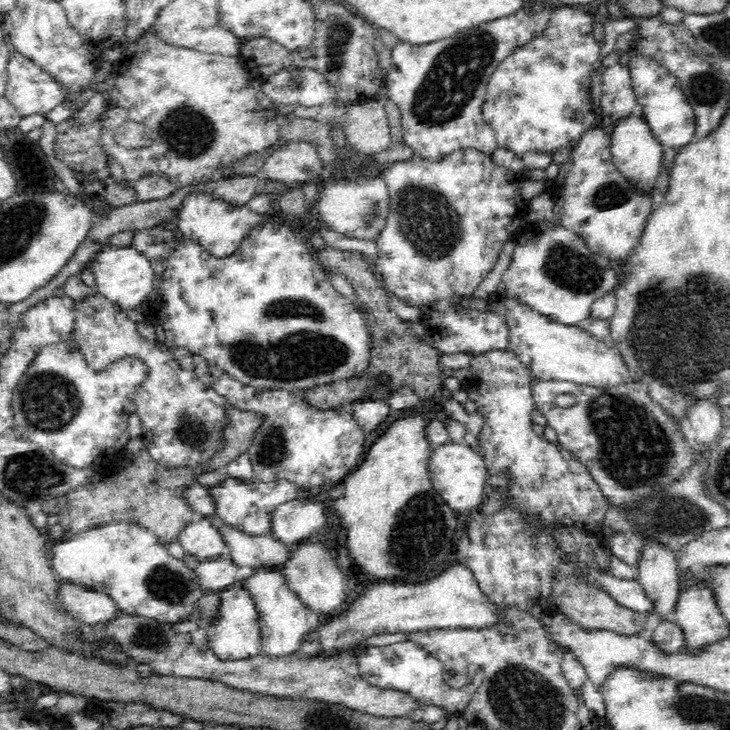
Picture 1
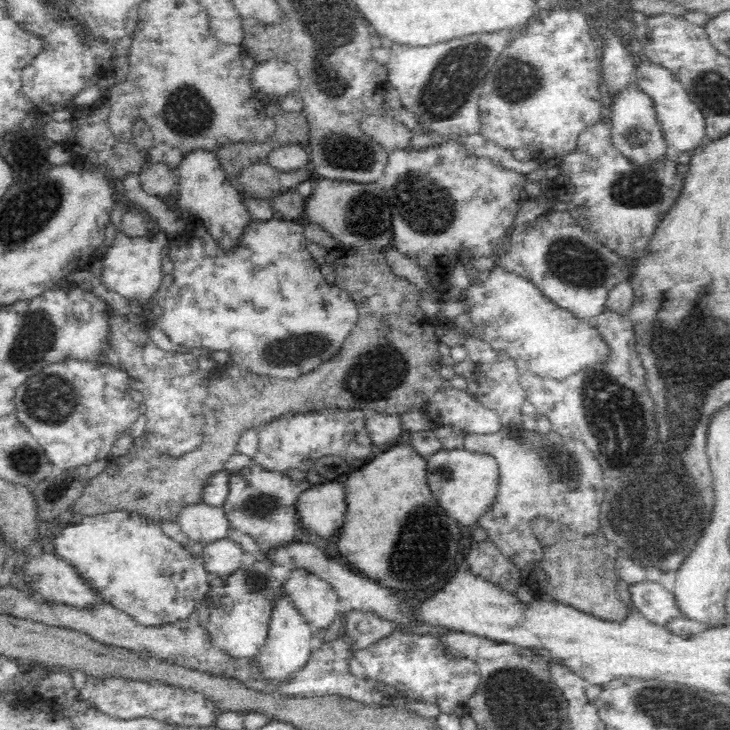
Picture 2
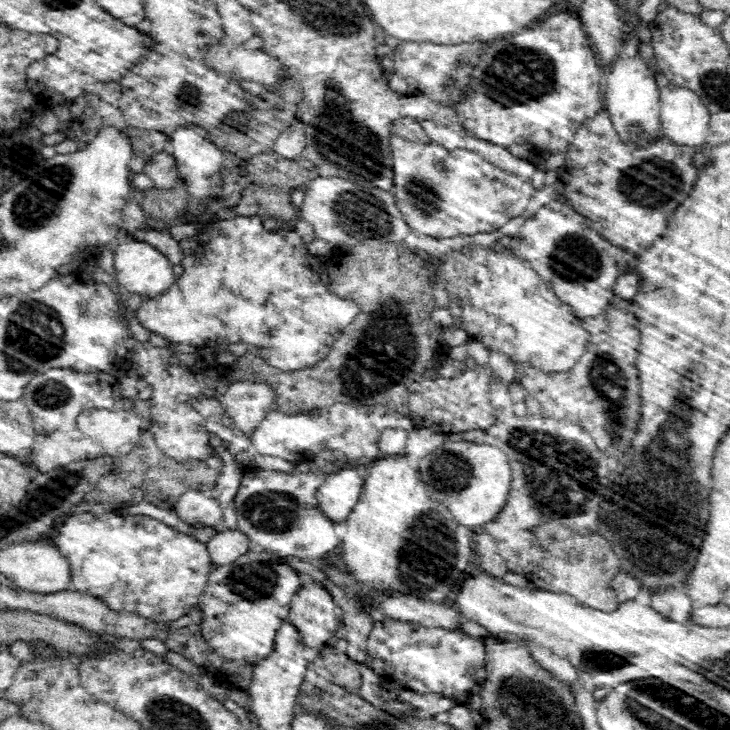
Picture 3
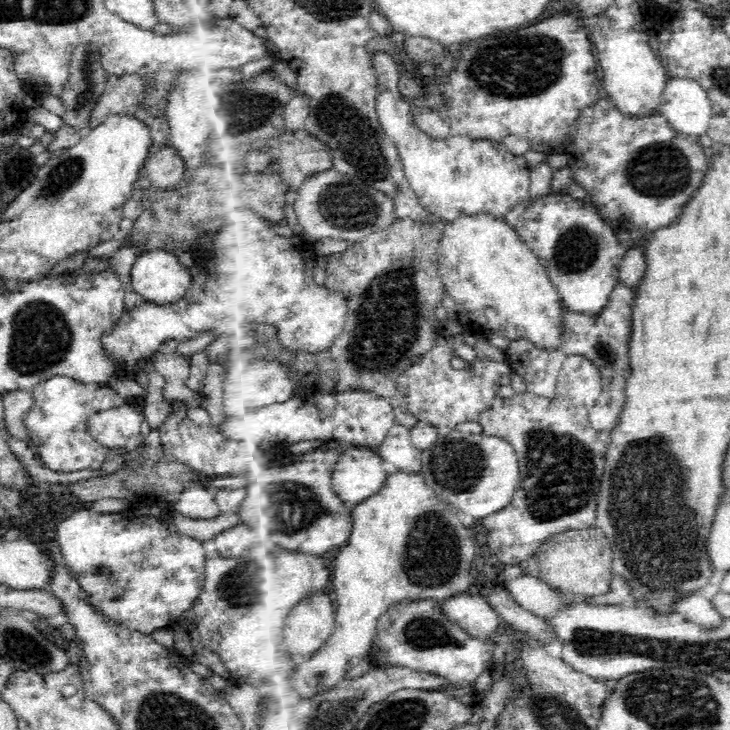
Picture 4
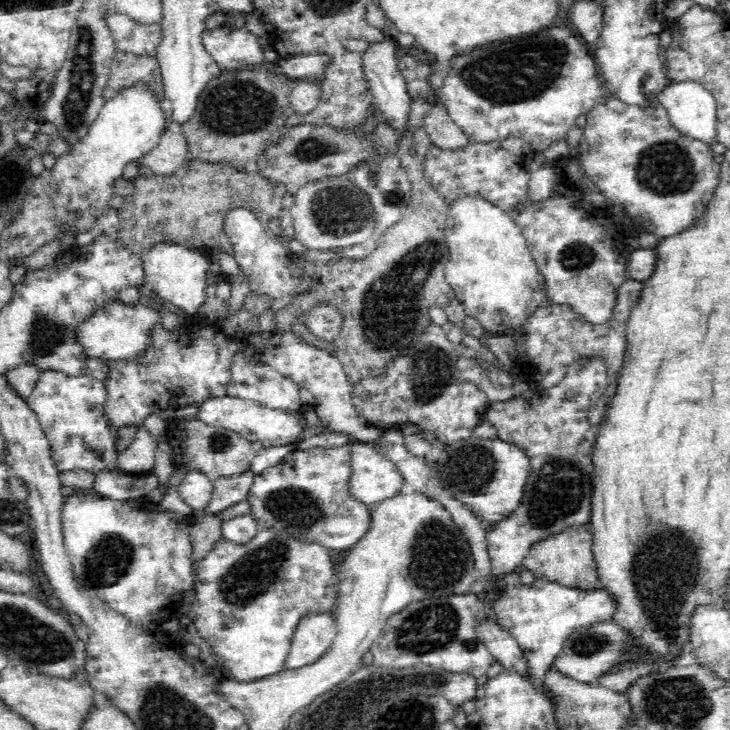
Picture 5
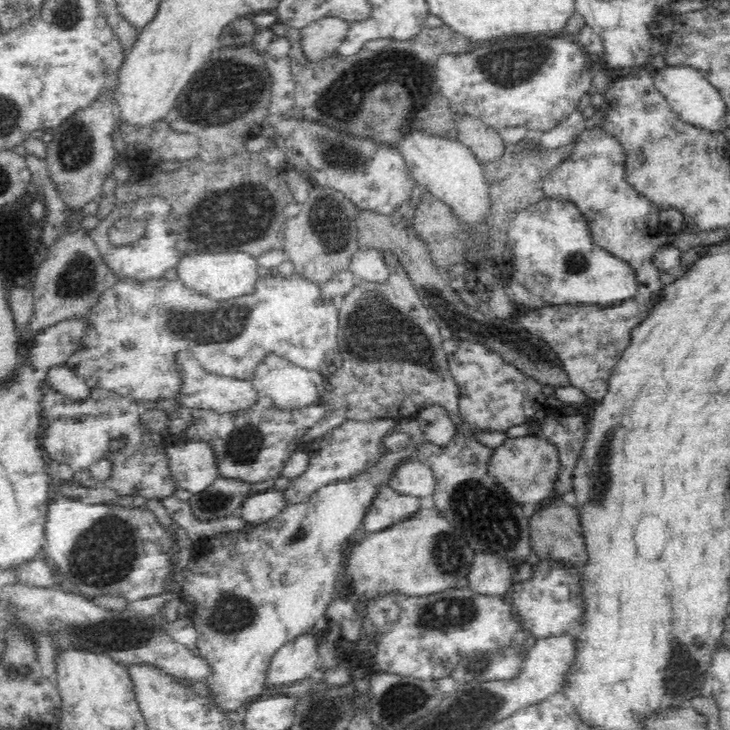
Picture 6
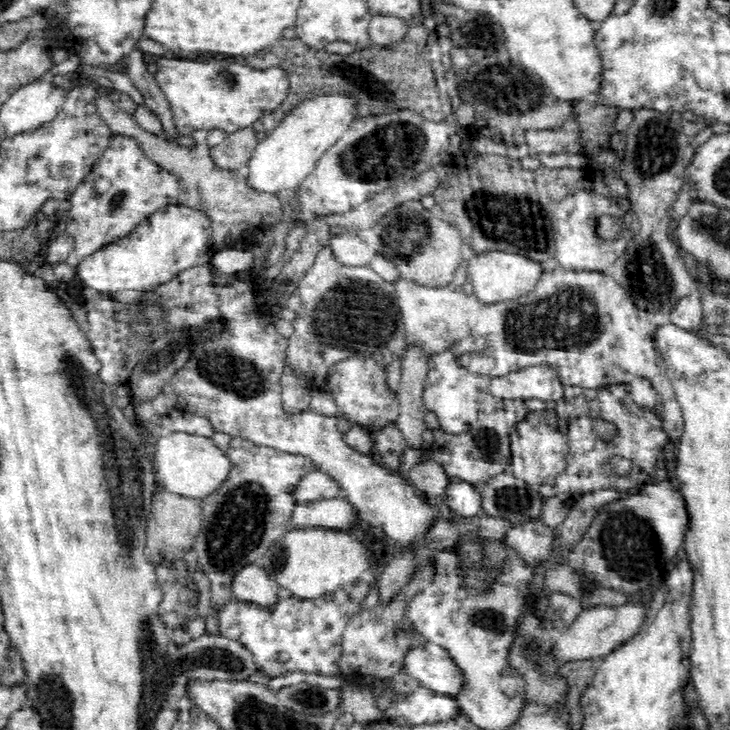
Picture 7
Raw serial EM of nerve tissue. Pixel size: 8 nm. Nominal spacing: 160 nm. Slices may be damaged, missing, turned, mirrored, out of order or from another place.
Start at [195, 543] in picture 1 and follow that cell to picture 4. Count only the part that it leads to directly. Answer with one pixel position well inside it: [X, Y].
[200, 503]

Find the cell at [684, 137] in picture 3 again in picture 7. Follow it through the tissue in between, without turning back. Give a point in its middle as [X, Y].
[34, 103]

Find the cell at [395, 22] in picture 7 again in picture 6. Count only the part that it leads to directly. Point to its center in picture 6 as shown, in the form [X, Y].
[321, 38]

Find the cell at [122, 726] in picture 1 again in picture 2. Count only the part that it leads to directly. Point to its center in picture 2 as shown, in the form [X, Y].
[178, 707]

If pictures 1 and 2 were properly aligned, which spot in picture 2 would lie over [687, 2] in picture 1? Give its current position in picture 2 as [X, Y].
[689, 7]

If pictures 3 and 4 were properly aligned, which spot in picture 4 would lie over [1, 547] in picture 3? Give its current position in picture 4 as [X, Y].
[2, 553]

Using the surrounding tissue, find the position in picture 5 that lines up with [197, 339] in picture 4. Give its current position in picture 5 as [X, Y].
[196, 333]

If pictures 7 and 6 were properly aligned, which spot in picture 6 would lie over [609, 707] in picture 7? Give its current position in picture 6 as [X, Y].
[126, 703]

